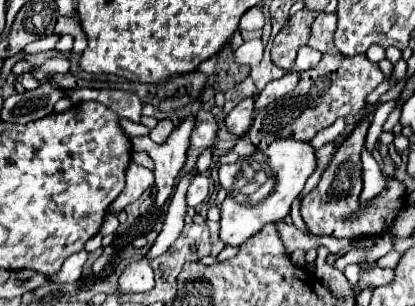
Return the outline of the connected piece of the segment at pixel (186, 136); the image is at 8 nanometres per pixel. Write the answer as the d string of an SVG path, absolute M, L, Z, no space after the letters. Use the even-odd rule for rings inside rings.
M190 116L178 128L174 128L170 138L160 146L154 146L148 136L132 138L132 148L136 152L140 152L140 150L148 152L150 158L154 160L154 164L156 164L156 170L154 170L154 178L156 178L154 180L154 184L156 184L154 204L158 208L162 208L164 202L174 192L180 170L186 164L186 152L188 152L188 146L190 146L192 128L194 128L194 118Z

